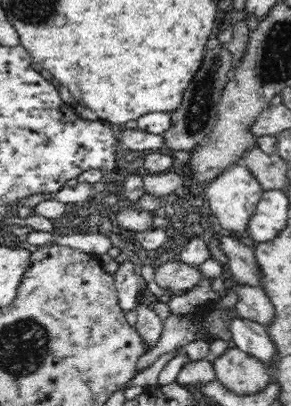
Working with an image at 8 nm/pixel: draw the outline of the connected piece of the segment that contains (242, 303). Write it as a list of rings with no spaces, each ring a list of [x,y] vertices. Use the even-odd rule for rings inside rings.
[[[231,285],[231,289],[239,298],[235,307],[239,317],[256,321],[262,326],[275,319],[273,303],[261,285]]]

